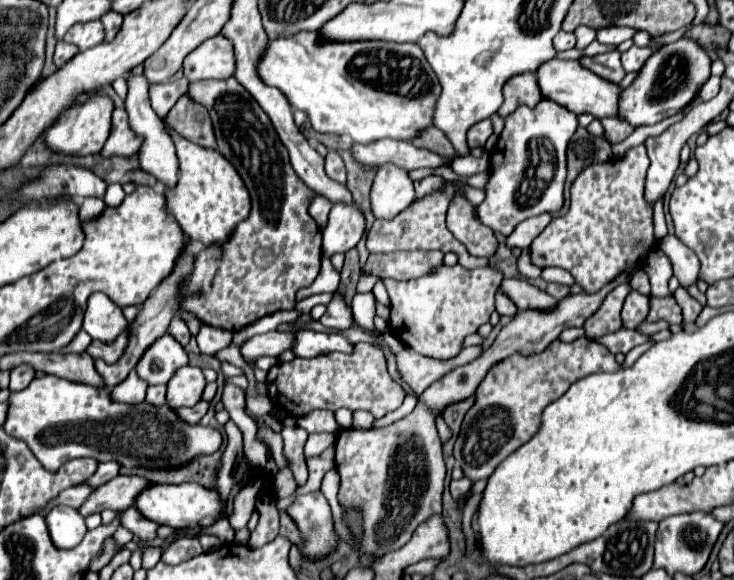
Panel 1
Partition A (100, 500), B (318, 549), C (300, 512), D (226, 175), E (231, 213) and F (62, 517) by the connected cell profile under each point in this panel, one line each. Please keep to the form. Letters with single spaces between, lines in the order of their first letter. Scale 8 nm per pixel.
A
B C
D E
F

